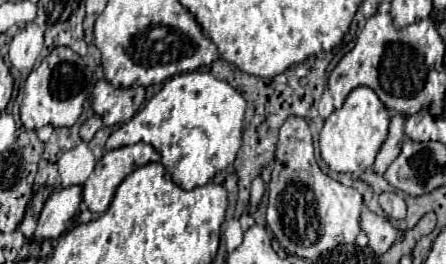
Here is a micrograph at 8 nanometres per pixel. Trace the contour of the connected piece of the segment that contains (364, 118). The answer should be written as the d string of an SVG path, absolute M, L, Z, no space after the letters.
M366 86L354 88L348 94L344 106L340 110L334 110L330 118L324 122L324 128L320 132L322 160L334 172L362 174L366 168L374 164L378 150L388 136L388 124L390 124L390 110L384 108L374 90Z

